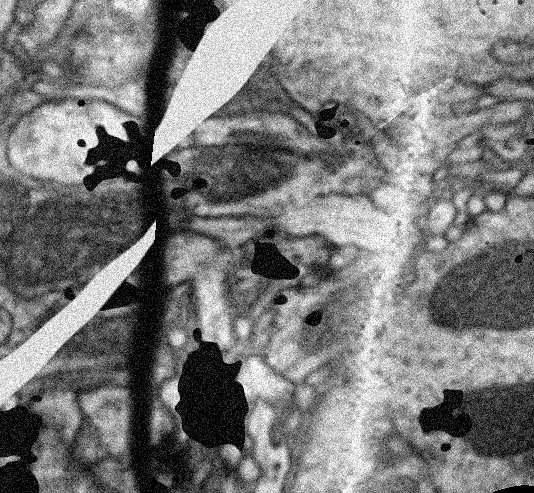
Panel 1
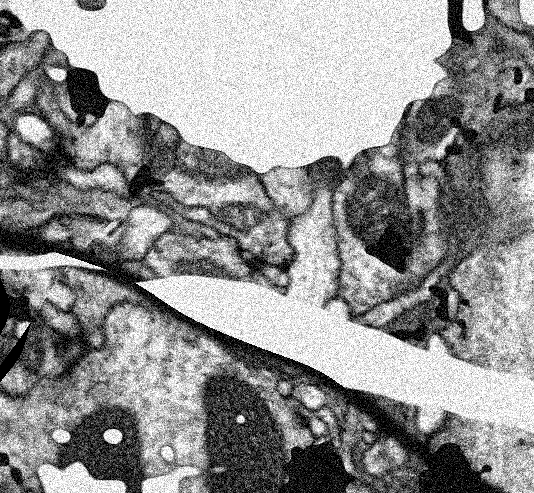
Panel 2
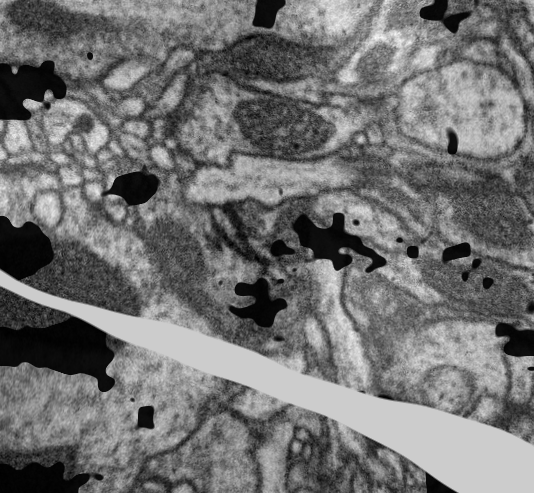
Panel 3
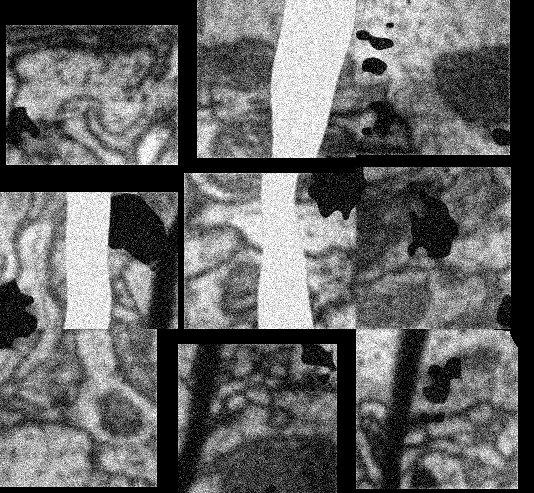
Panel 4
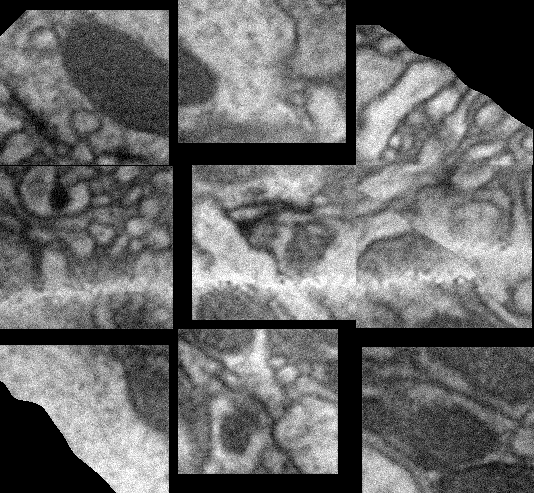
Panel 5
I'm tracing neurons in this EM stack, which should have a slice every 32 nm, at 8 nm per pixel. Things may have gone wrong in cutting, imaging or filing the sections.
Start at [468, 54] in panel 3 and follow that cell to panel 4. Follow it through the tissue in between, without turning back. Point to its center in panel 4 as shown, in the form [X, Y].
[5, 418]

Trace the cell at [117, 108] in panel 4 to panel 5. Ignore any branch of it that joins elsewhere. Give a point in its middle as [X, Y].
[476, 224]

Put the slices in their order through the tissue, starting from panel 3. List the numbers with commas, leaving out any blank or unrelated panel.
3, 5, 4, 2, 1

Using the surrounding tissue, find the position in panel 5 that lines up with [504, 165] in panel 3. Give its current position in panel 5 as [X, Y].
[425, 478]

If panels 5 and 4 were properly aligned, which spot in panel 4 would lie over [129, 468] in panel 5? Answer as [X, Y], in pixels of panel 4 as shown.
[231, 0]

